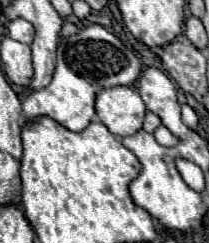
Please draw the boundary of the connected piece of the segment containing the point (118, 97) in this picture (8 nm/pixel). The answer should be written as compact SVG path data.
M111 87L97 93L95 111L113 135L129 137L143 127L147 109L133 87Z

